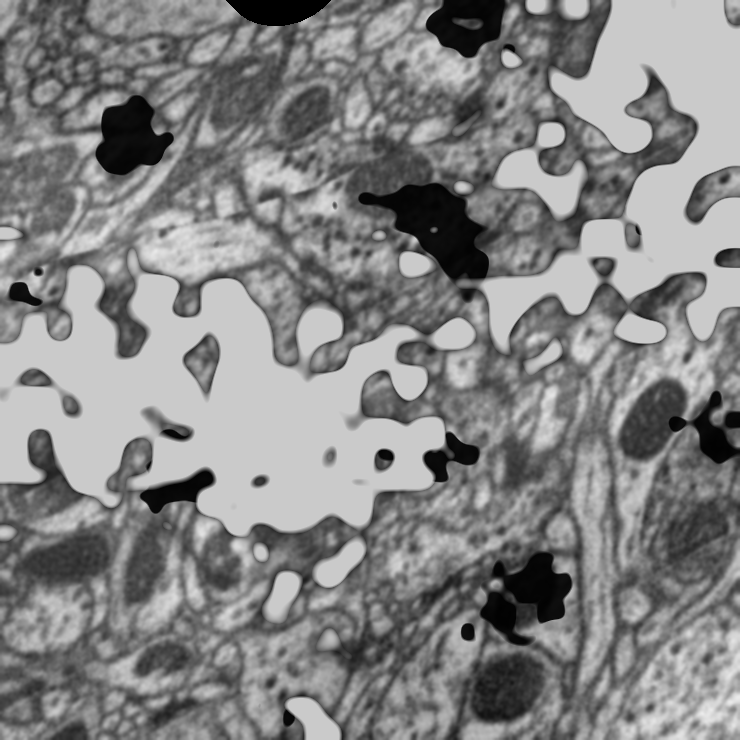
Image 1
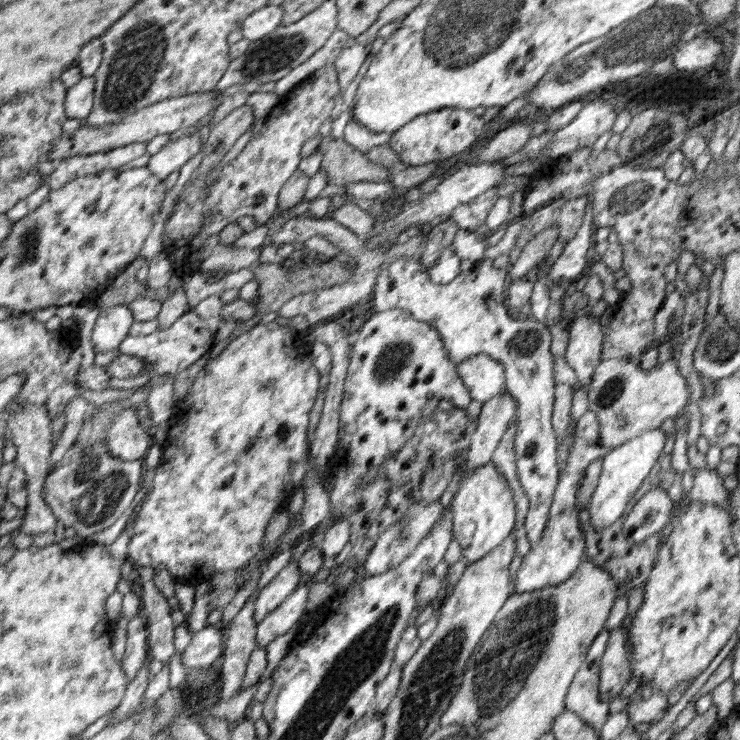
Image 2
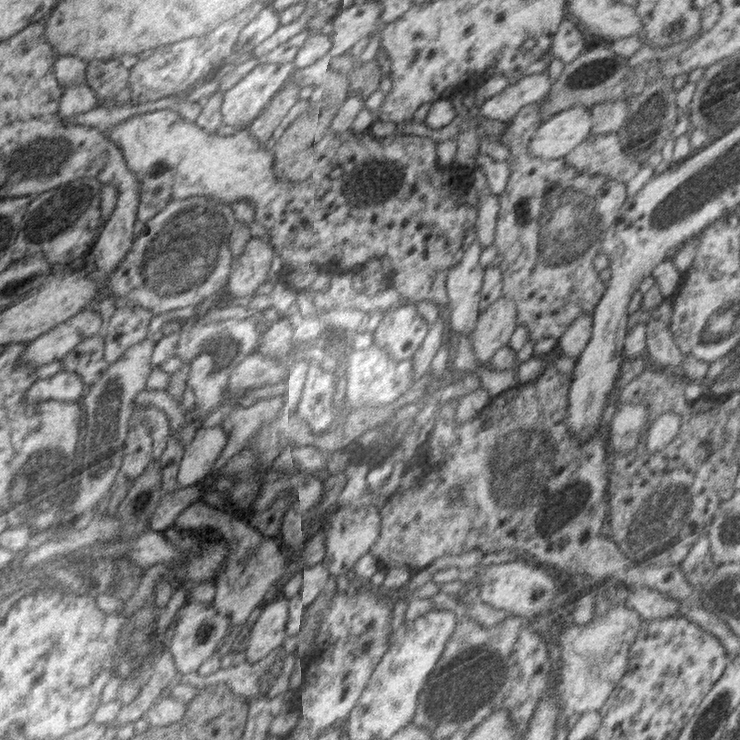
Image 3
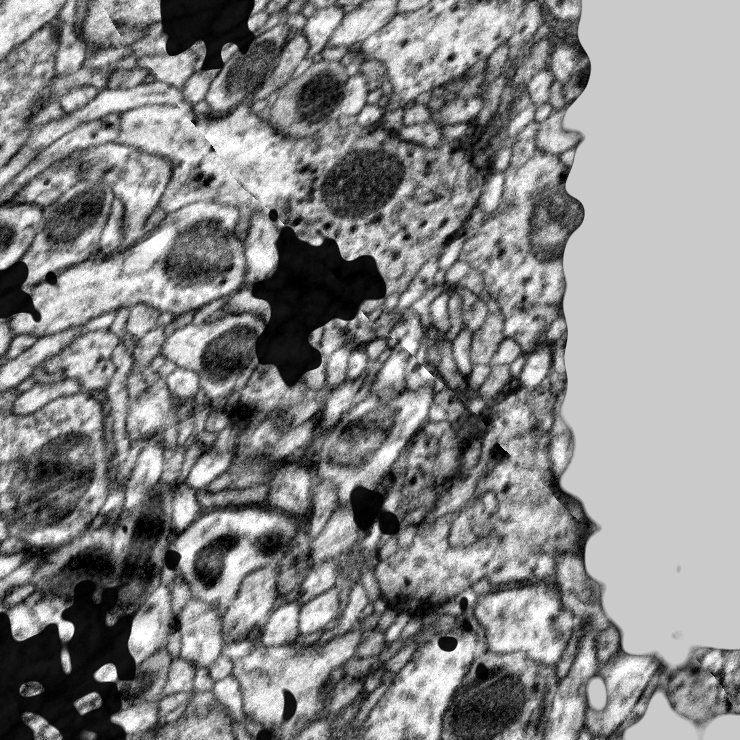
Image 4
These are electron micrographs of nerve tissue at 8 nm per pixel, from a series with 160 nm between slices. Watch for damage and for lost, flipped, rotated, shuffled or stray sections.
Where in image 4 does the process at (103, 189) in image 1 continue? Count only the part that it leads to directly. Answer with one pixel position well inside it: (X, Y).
(139, 179)

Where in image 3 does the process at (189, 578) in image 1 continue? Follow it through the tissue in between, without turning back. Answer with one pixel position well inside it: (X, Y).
(201, 631)

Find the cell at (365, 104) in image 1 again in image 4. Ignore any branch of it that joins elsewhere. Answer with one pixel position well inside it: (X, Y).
(356, 94)

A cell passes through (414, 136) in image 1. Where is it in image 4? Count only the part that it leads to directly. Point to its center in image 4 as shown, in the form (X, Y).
(460, 110)

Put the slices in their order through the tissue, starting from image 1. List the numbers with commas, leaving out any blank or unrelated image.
1, 4, 3, 2

